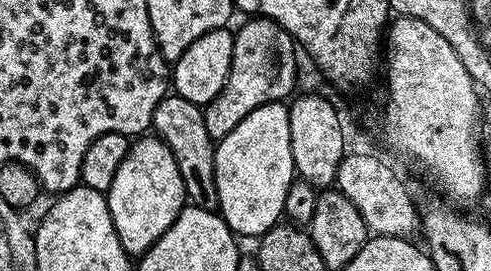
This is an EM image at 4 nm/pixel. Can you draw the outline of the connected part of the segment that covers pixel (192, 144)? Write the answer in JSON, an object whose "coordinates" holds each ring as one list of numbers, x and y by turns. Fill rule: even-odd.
{"coordinates":[[168,95,157,103,151,120,154,136,161,138,173,151,177,159,177,171,181,171,181,183,187,192,187,201,202,209,218,210,217,175,215,174,215,146,209,130,205,128,203,110,200,106,189,103,189,99,178,95]]}

